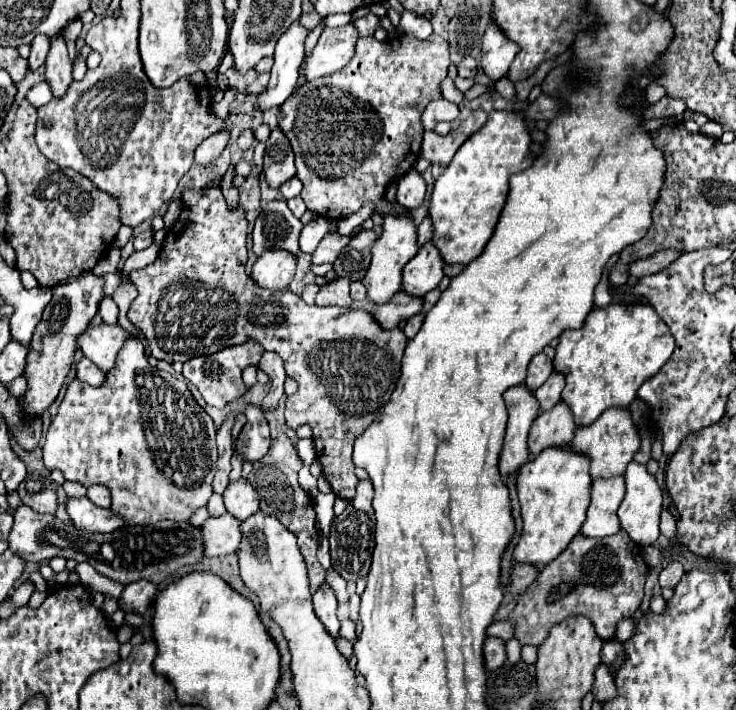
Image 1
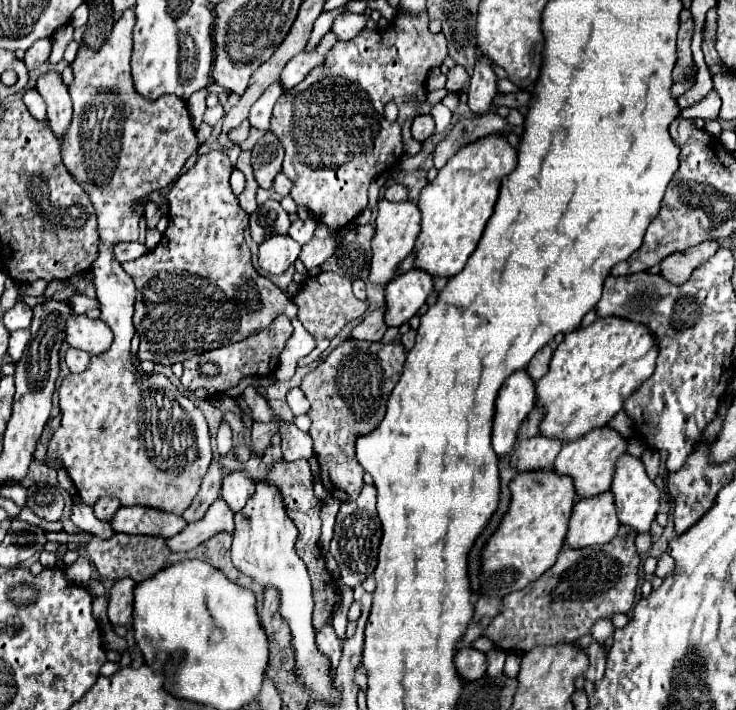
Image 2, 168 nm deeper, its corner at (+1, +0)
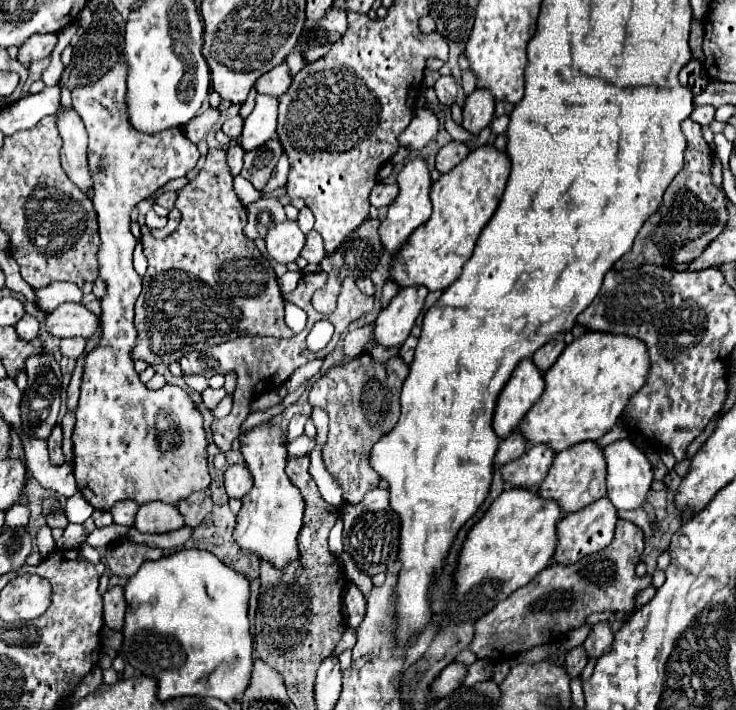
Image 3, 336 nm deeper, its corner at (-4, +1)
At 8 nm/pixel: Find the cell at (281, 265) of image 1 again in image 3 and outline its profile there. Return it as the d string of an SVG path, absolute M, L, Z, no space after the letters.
M285 220L283 224L277 224L267 232L265 242L267 252L273 260L277 260L279 264L289 264L299 258L305 246L305 234L299 230L297 222Z

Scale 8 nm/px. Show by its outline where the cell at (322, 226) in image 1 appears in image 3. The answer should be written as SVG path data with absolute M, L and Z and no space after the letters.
M303 208L303 210L299 212L297 224L299 224L299 228L301 228L303 234L311 232L311 230L313 230L313 224L315 224L315 216L313 216L313 212L311 212L309 208Z

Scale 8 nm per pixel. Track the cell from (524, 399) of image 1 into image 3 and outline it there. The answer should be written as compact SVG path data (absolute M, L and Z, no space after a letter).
M521 360L497 400L493 430L501 440L505 440L517 428L529 408L541 398L543 388L543 374L533 368L531 360Z

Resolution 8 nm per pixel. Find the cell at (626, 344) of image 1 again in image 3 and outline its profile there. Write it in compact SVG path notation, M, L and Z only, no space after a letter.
M591 332L565 346L557 364L545 372L545 392L541 400L521 420L519 430L531 444L549 444L555 452L585 440L599 440L621 418L629 398L645 384L651 368L643 340L625 334Z

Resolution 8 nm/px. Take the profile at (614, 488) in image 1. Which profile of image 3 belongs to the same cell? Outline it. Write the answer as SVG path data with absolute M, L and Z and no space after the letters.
M601 498L595 500L593 504L585 506L583 510L577 510L573 514L567 514L559 524L557 524L557 536L559 536L559 544L557 544L557 552L555 552L555 562L567 564L567 562L577 562L579 558L593 554L605 546L611 544L613 534L615 534L615 524L617 524L619 516L617 516L617 508L613 508L609 498Z

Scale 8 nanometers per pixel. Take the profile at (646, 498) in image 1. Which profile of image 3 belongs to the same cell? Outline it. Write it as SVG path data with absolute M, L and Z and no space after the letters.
M617 440L605 446L605 458L607 458L607 498L619 510L643 508L643 502L647 500L653 482L653 466L645 458L645 454L629 440Z

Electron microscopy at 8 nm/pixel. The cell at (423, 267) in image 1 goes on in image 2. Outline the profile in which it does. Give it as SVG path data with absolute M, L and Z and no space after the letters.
M420 269L396 277L386 285L386 325L408 323L432 293L432 277Z

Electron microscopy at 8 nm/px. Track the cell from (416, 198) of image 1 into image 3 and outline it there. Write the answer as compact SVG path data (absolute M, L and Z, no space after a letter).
M377 184L375 188L373 188L373 192L371 192L371 204L373 206L377 206L377 208L381 208L381 206L389 206L395 198L397 198L397 194L399 194L399 186L397 184Z

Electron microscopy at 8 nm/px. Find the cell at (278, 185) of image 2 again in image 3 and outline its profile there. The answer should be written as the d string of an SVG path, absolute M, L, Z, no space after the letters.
M283 154L279 164L275 166L273 174L271 174L271 180L267 182L267 186L261 191L262 195L273 192L275 188L283 188L287 184L287 174L289 174L289 162L287 162L287 156Z

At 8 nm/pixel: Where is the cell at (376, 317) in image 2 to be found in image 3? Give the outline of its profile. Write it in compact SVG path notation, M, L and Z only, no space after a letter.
M369 324L351 330L351 332L345 336L345 342L343 342L345 356L357 358L357 356L365 350L365 346L367 346L367 342L369 342L371 338L373 338L373 328L371 328Z

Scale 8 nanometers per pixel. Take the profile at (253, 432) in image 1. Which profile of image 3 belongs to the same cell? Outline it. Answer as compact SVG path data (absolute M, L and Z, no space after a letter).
M297 414L290 420L286 433L286 438L288 442L292 442L304 433L306 421L307 416L303 414Z

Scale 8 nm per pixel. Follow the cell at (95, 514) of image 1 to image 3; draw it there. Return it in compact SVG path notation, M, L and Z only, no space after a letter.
M147 502L139 506L133 528L143 534L163 534L163 532L177 530L183 524L185 522L177 506L171 506L165 502Z

